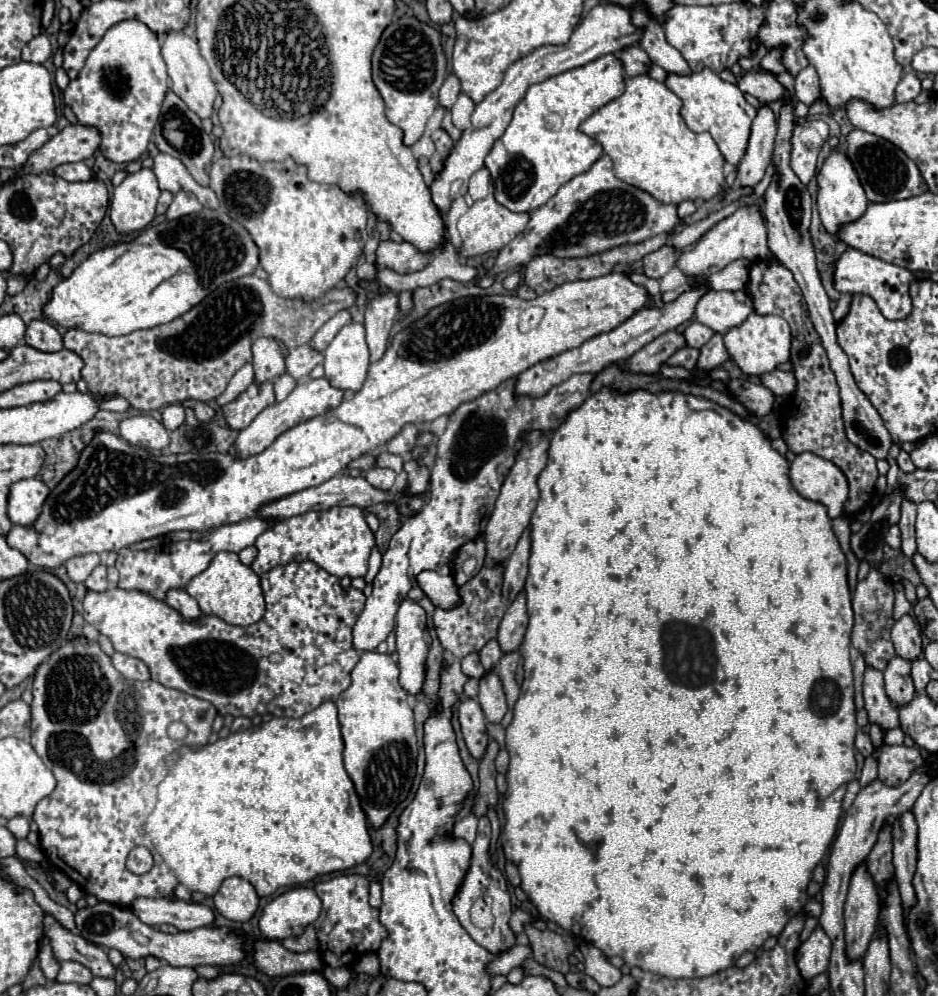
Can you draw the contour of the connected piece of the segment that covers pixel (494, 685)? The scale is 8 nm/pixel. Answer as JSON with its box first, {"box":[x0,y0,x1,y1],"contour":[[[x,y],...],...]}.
{"box":[479,671,507,723],"contour":[[[489,671],[479,679],[479,705],[491,723],[501,723],[507,713],[507,701],[497,673]]]}

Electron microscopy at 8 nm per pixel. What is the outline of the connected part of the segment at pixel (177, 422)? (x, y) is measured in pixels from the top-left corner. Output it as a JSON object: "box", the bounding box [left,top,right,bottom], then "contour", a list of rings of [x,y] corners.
{"box":[163,405,185,431],"contour":[[[167,405],[163,409],[163,425],[173,431],[177,427],[181,427],[185,421],[185,409],[181,405]]]}

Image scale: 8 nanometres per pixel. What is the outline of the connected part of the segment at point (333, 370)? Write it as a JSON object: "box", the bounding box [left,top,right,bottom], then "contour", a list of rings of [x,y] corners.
{"box":[325,323,369,391],"contour":[[[363,323],[345,325],[331,345],[325,349],[325,379],[343,391],[361,389],[367,367],[369,367],[369,347],[365,341]]]}

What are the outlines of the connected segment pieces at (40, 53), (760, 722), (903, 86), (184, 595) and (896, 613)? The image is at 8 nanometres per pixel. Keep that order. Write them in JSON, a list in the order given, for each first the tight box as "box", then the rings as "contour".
[{"box":[21,33,52,64],"contour":[[[41,33],[24,45],[21,58],[23,61],[43,64],[51,57],[52,52],[49,38]]]},{"box":[501,389,858,979],"contour":[[[603,389],[601,393],[591,395],[581,407],[571,411],[569,417],[565,419],[565,423],[559,429],[555,429],[553,437],[551,437],[549,463],[541,471],[539,481],[537,481],[541,499],[531,517],[531,559],[529,559],[529,575],[525,581],[529,625],[527,625],[527,633],[525,633],[525,639],[520,647],[525,681],[521,685],[521,695],[513,707],[513,721],[507,727],[509,767],[505,773],[505,777],[507,777],[507,791],[503,795],[505,827],[501,833],[501,843],[503,843],[505,857],[511,859],[519,869],[521,889],[527,893],[529,901],[537,907],[541,917],[583,937],[585,941],[589,941],[591,945],[601,949],[607,957],[621,957],[627,967],[639,967],[643,971],[659,973],[659,975],[671,977],[671,979],[707,977],[707,975],[713,975],[717,971],[723,971],[723,969],[735,965],[735,961],[745,951],[757,951],[769,937],[777,937],[783,931],[783,927],[787,925],[787,921],[803,909],[803,905],[809,899],[807,885],[813,877],[813,869],[821,861],[821,857],[827,853],[827,849],[837,833],[837,825],[839,825],[839,817],[841,817],[841,801],[846,793],[847,784],[845,783],[849,783],[853,779],[857,767],[853,743],[855,743],[858,726],[856,707],[853,703],[853,666],[849,659],[849,647],[851,647],[849,635],[851,635],[851,627],[853,627],[853,609],[851,609],[851,595],[849,595],[849,585],[847,585],[847,561],[845,561],[839,541],[831,529],[831,519],[827,517],[825,505],[797,495],[797,491],[789,485],[787,473],[789,473],[787,459],[771,447],[769,439],[753,423],[749,423],[737,415],[731,415],[731,421],[727,421],[723,415],[719,415],[717,411],[711,409],[711,401],[693,397],[693,395],[673,393],[673,391],[659,393],[659,395],[653,395],[647,391],[633,391],[627,395],[625,393],[619,395],[609,389]]]},{"box":[895,73,921,103],"contour":[[[907,73],[907,75],[903,75],[903,79],[899,81],[899,85],[895,89],[895,101],[897,103],[909,103],[919,93],[921,93],[921,81],[913,73]]]},{"box":[165,589,201,619],"contour":[[[169,589],[165,595],[165,603],[177,609],[185,619],[197,619],[201,615],[197,601],[183,589]]]},{"box":[893,583,911,619],"contour":[[[895,583],[895,609],[893,609],[893,619],[901,619],[905,613],[911,611],[911,603],[905,599],[905,591],[901,583]]]}]

